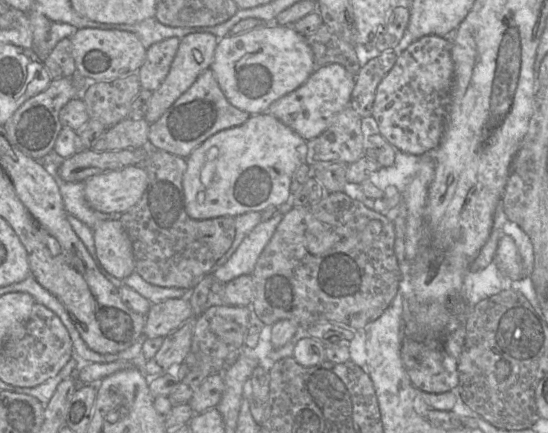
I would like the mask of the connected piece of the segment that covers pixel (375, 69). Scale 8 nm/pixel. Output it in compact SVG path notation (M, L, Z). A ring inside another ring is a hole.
M385 51L371 58L355 76L355 86L349 106L362 118L372 116L376 91L381 80L391 70L398 55Z

